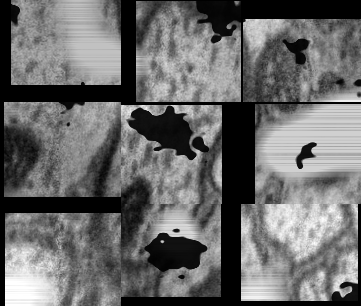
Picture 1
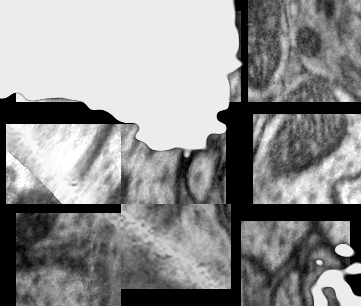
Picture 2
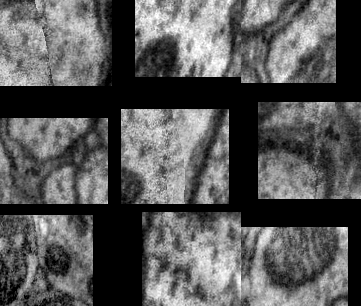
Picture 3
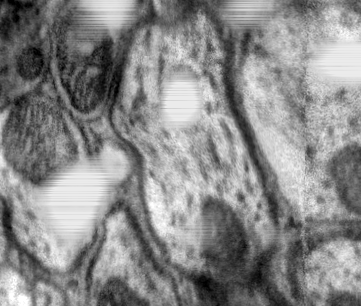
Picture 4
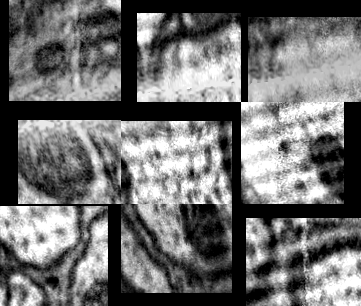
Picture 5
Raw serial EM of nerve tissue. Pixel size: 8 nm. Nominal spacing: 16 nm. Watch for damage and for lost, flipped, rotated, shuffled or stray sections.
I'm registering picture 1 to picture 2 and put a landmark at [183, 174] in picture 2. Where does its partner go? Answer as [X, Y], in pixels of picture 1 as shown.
[207, 173]

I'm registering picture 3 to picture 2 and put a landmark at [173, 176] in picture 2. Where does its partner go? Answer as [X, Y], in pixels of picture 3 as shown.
[225, 28]

